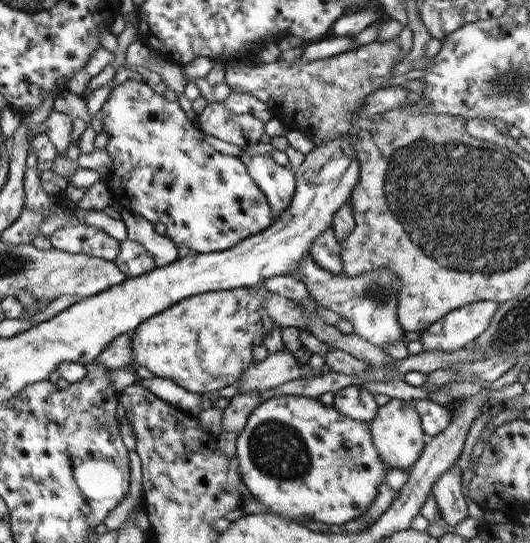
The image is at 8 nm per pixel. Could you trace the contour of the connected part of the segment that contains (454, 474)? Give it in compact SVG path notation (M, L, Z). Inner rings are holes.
M453 465L432 484L431 496L441 518L452 527L467 517L465 498L460 490L460 470Z

